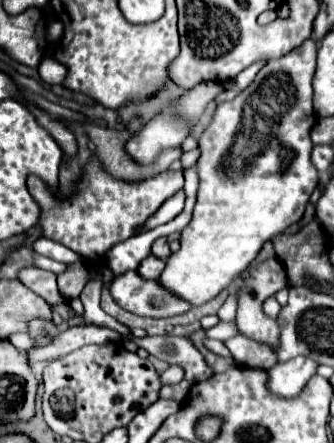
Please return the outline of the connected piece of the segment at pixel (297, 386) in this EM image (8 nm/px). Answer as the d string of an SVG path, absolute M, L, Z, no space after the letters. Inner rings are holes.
M291 359L287 363L277 363L267 371L267 389L279 399L293 399L303 391L307 381L315 375L317 363L311 359Z

